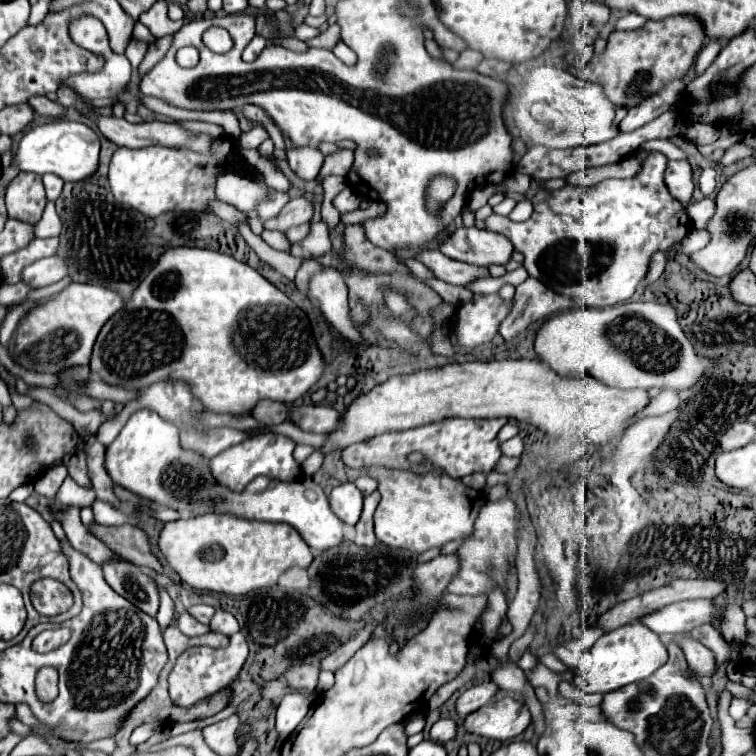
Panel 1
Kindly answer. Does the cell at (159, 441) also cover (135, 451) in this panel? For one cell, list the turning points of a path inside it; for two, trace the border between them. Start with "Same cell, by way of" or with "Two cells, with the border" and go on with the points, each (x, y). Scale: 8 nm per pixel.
Same cell, by way of (146, 442)

